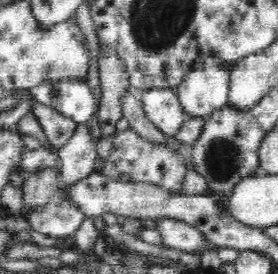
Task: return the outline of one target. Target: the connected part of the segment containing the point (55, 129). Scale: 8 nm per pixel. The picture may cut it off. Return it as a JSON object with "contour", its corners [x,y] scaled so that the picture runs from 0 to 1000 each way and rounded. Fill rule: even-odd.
{"contour":[[[129,372],[119,376],[115,409],[147,453],[176,529],[198,547],[234,533],[273,478],[277,445],[227,423],[183,391]]]}

